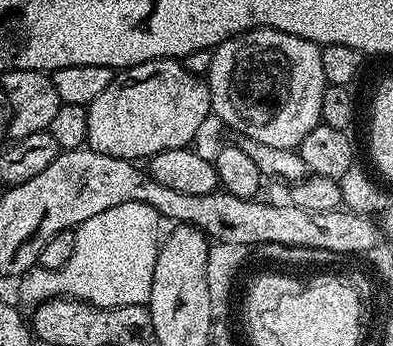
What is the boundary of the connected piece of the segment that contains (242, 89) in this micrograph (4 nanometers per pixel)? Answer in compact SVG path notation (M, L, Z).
M253 28L218 44L213 49L213 66L205 77L211 90L214 119L224 120L239 136L248 136L268 146L298 149L305 134L321 123L321 98L328 85L325 70L321 70L322 53L322 47L313 41L272 28Z

